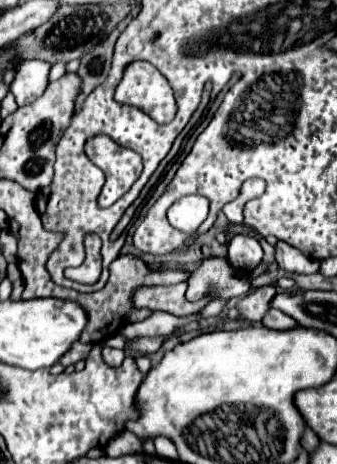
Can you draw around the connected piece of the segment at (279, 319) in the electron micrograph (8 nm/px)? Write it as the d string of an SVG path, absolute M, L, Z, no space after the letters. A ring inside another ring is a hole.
M269 310L265 314L265 318L261 320L261 324L265 328L273 328L273 330L289 330L289 328L295 328L297 326L297 322L291 316L283 314L281 310Z

